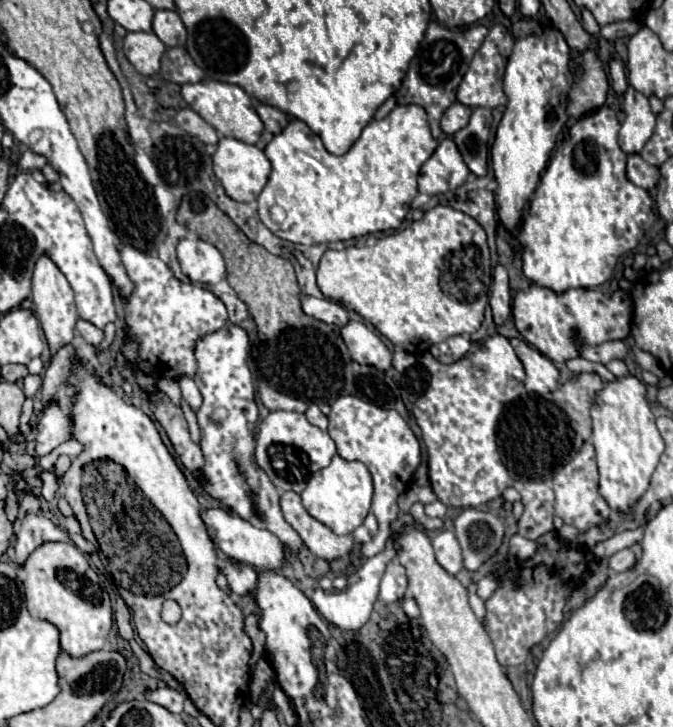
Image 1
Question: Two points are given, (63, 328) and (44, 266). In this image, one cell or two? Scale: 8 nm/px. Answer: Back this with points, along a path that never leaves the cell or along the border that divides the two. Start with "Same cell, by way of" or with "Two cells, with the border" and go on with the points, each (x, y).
Same cell, by way of (67, 323)

